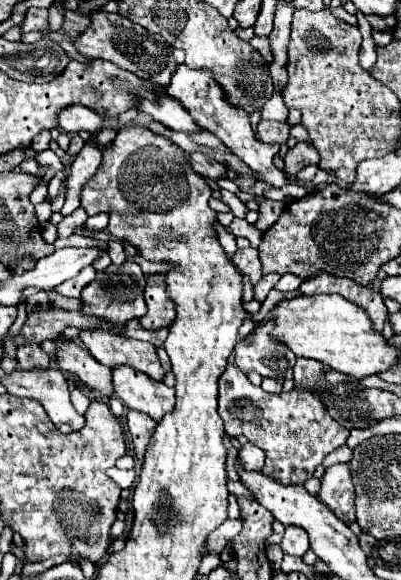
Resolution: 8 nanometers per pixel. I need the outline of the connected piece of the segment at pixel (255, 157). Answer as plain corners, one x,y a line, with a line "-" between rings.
180,64
176,74
172,76
172,82
166,90
166,94
174,100
178,100
182,104
182,108
196,120
196,124
200,124
202,130
212,132
214,136
218,136
244,164
248,164
262,182
268,182
276,188
288,184
288,176
278,170
274,166
274,156
278,154
280,146
278,144
264,144
260,140
256,140
252,126
250,126
250,116
248,112
244,112
238,106
232,106
226,98
224,98
224,90
220,88
220,84
214,80
210,70
192,70
186,64

